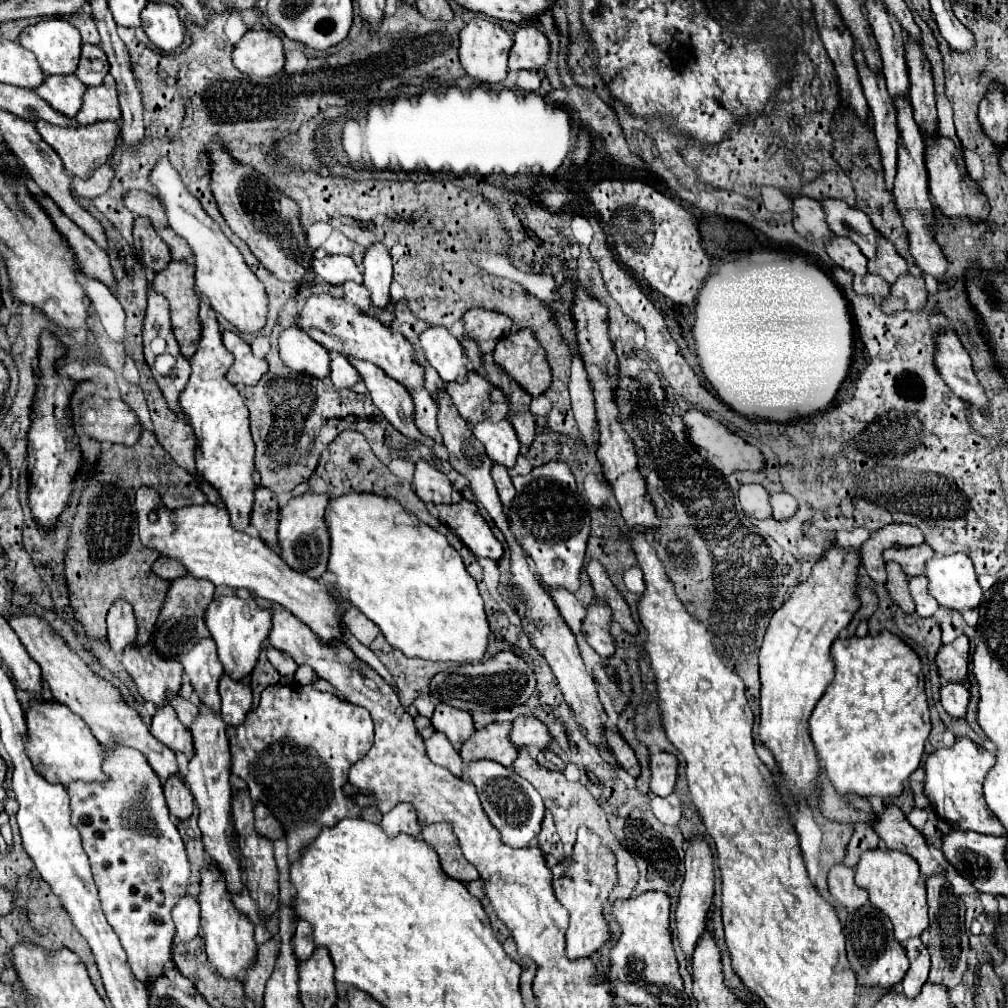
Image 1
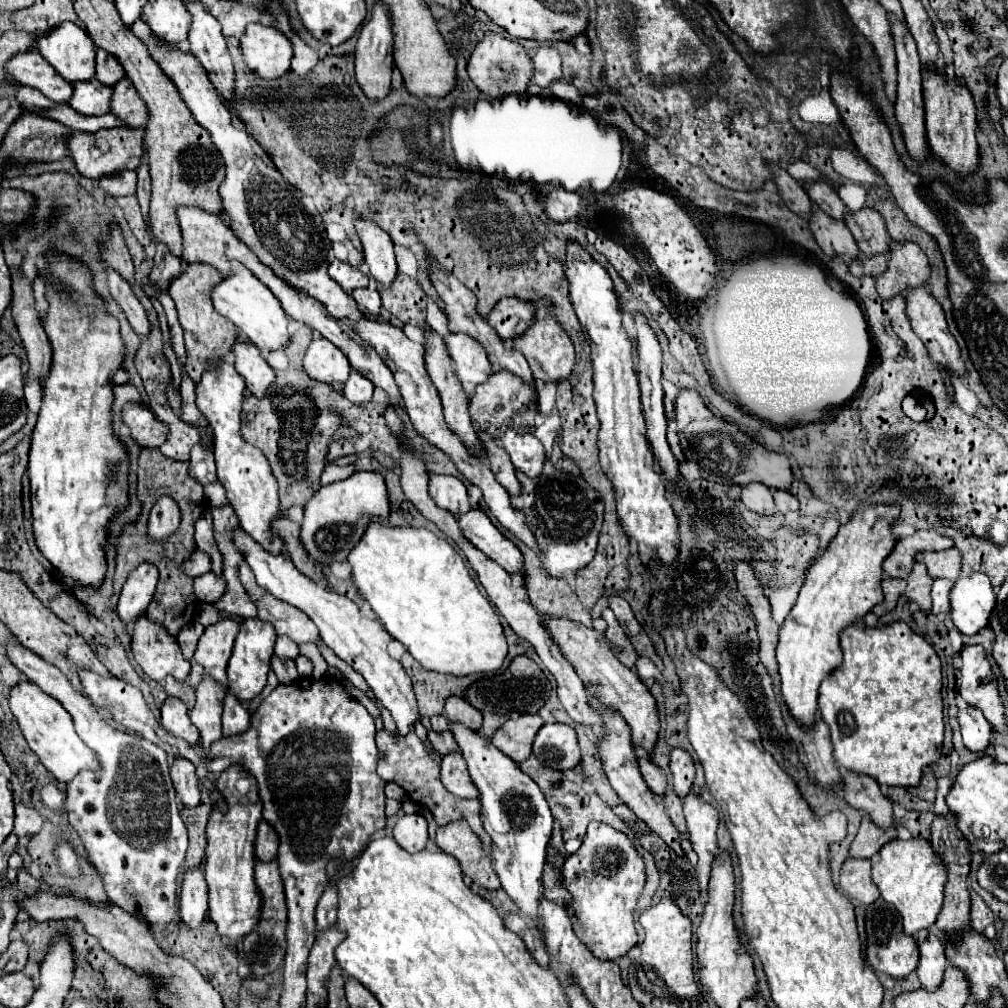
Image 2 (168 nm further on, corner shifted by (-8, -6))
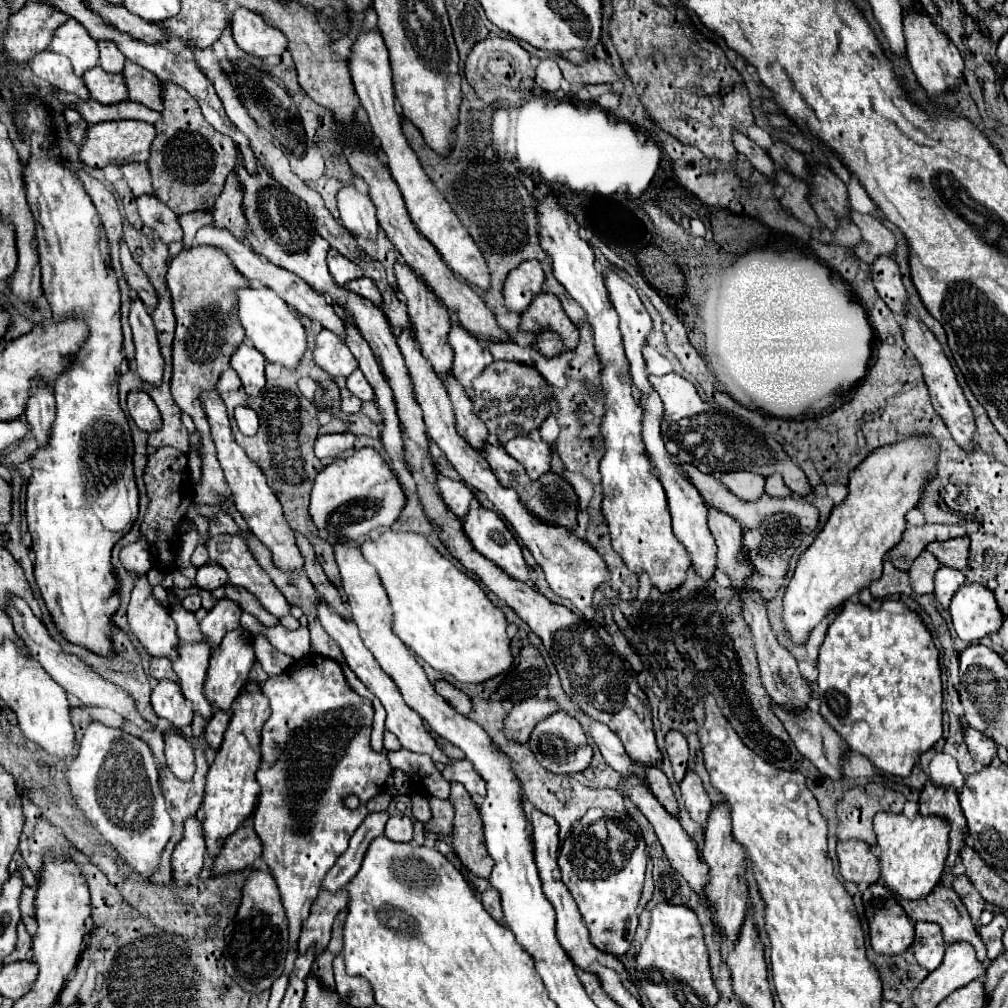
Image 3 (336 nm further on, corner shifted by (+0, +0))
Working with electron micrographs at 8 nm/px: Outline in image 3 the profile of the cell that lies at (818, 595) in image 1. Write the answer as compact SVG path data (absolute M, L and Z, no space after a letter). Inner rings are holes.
M909 436L897 444L887 444L873 454L869 454L851 474L849 474L849 494L847 498L837 504L825 524L825 528L819 532L815 542L801 554L795 574L787 586L785 592L785 610L783 610L783 622L795 642L805 642L809 632L827 616L831 606L843 604L853 596L855 592L863 590L871 584L871 580L877 580L883 570L883 556L901 542L901 534L905 530L905 514L915 508L923 498L923 488L929 480L937 474L937 458L939 458L939 444L933 436Z

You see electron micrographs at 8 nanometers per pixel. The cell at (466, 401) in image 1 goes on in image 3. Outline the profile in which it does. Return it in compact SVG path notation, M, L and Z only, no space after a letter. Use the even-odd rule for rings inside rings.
M509 360L493 362L473 380L473 388L475 412L485 422L487 430L501 440L501 444L505 444L505 440L511 440L513 436L527 436L531 430L537 430L551 414L549 386L539 374L539 370L531 364Z

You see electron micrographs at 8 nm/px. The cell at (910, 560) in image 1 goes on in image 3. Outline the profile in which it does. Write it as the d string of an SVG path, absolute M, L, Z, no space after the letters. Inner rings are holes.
M969 536L945 540L945 542L933 542L927 546L927 550L935 554L943 566L965 570L967 554L969 554Z

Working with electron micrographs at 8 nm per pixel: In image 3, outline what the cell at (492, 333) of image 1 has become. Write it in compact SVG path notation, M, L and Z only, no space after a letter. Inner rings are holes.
M525 260L521 262L513 272L509 272L505 280L505 306L511 312L521 314L533 300L543 290L543 280L545 272L541 268L539 260Z

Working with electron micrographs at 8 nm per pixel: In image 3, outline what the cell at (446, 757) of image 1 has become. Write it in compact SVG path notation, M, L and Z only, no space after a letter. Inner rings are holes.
M457 760L447 764L443 770L443 776L449 782L461 782L469 794L485 796L485 780L481 780L481 776L473 772L473 766L469 764L469 760Z

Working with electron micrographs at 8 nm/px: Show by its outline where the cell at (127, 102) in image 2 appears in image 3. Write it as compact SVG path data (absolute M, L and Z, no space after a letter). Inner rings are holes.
M127 60L123 74L127 78L129 100L141 102L151 110L161 112L161 84L157 84L157 76L131 60Z

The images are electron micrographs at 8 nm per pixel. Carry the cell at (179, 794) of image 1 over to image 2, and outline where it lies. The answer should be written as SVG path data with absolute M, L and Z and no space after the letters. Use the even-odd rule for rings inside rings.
M175 758L175 764L171 766L171 780L185 808L195 808L201 802L199 780L195 774L195 766L189 760Z

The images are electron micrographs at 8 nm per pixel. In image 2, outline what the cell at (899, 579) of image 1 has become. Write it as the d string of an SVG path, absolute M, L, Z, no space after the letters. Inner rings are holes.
M915 564L909 578L907 578L905 596L909 600L917 602L921 612L925 612L925 614L931 610L931 596L929 596L931 584L933 584L933 578L929 578L925 564Z

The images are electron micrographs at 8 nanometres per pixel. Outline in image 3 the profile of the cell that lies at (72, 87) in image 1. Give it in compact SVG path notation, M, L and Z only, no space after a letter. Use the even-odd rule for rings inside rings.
M95 66L87 70L83 78L93 100L99 100L103 104L115 104L115 102L127 100L125 76L109 74L109 72L103 72L101 66Z

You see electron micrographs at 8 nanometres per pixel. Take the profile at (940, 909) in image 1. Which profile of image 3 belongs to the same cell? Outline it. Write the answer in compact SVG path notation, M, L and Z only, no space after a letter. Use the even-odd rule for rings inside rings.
M927 780L927 784L921 790L921 796L919 796L919 812L923 816L937 814L937 816L943 816L951 822L949 856L947 856L947 866L945 866L945 872L949 872L959 856L961 846L965 844L961 828L967 826L955 788L953 786L935 786L931 780Z

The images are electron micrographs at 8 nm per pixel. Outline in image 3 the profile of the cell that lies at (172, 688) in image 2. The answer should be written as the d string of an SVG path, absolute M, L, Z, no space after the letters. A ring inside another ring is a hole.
M153 658L151 660L151 666L149 666L149 674L155 680L163 680L163 678L177 680L177 674L171 668L171 660L165 660L165 658Z

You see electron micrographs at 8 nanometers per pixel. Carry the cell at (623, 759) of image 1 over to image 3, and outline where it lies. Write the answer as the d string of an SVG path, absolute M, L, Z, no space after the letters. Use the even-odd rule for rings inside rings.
M647 768L647 782L649 782L649 790L655 794L655 798L667 808L667 812L671 816L679 816L679 808L677 808L677 800L673 796L673 790L669 786L667 776L663 774L663 770L659 768Z

